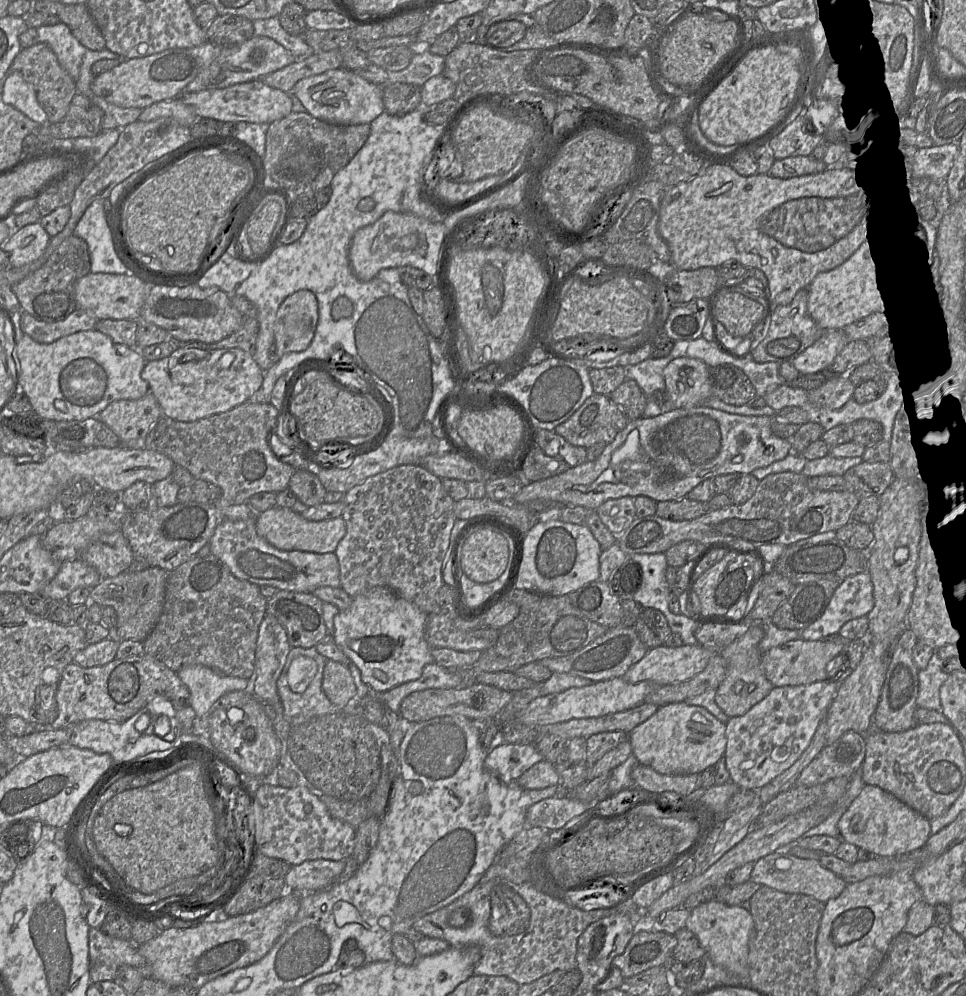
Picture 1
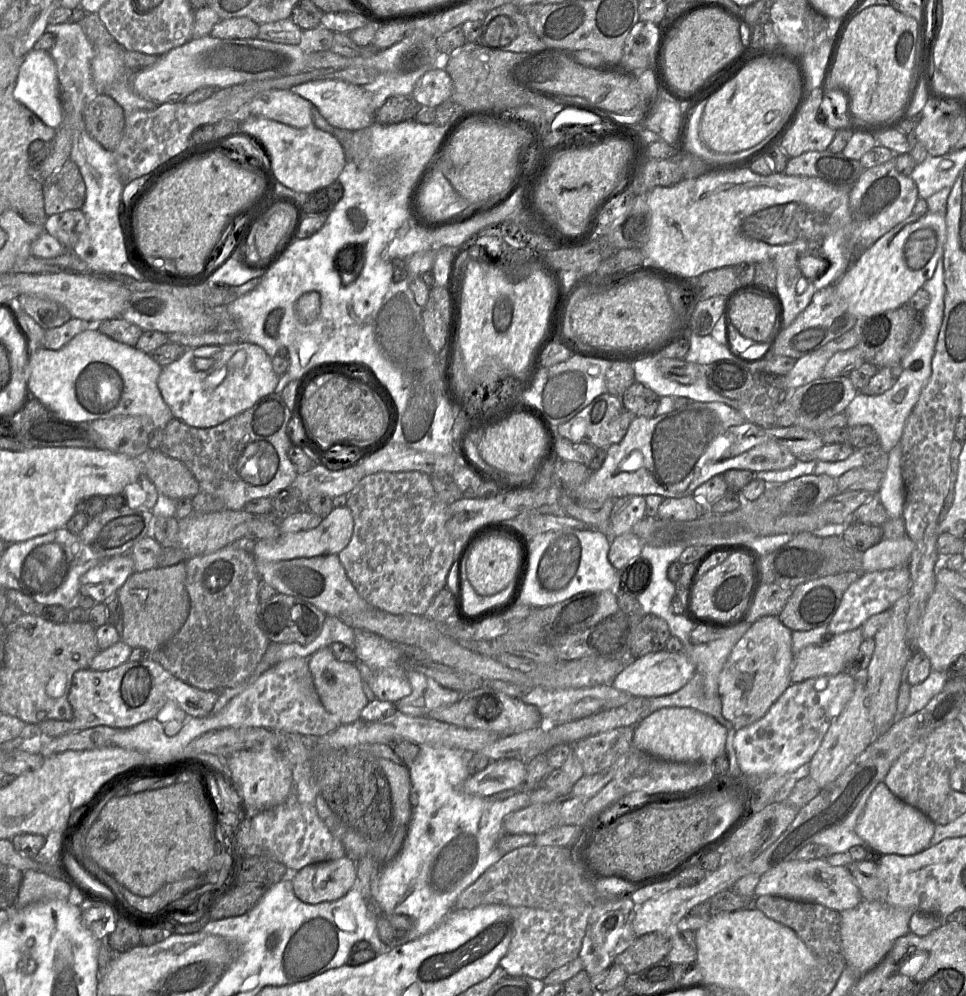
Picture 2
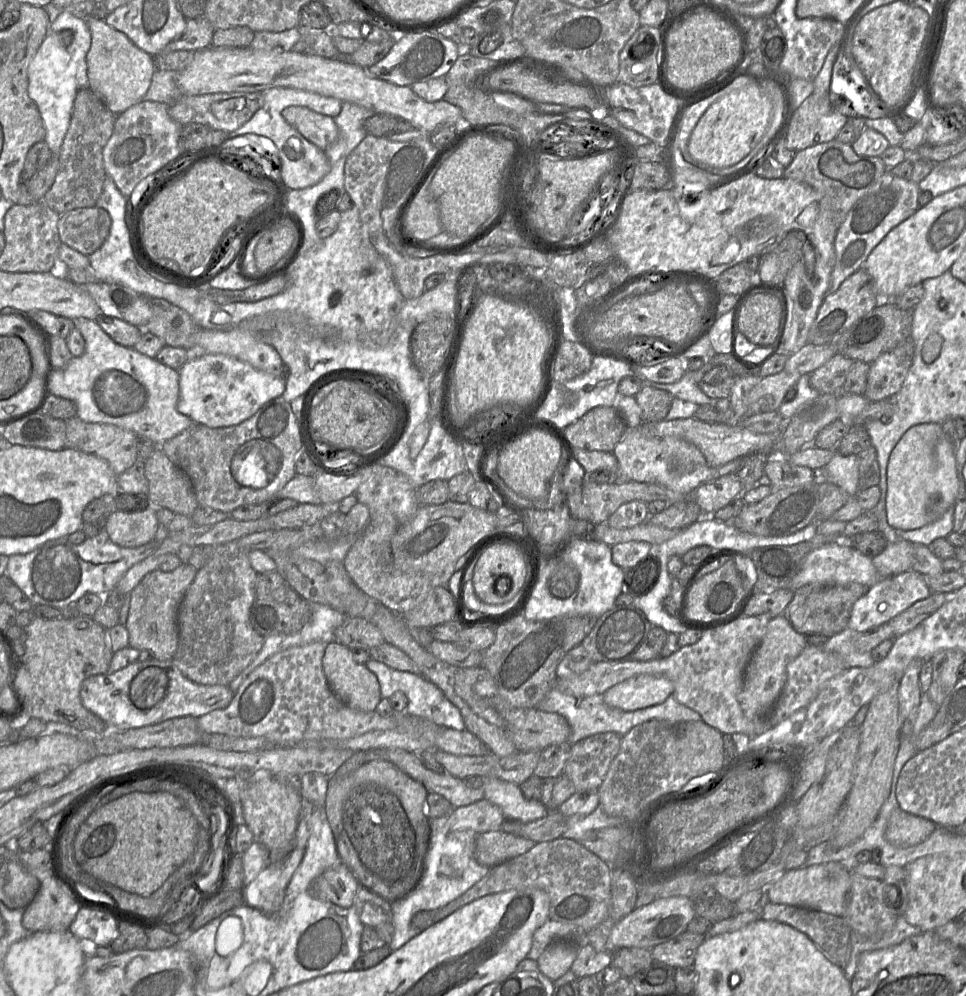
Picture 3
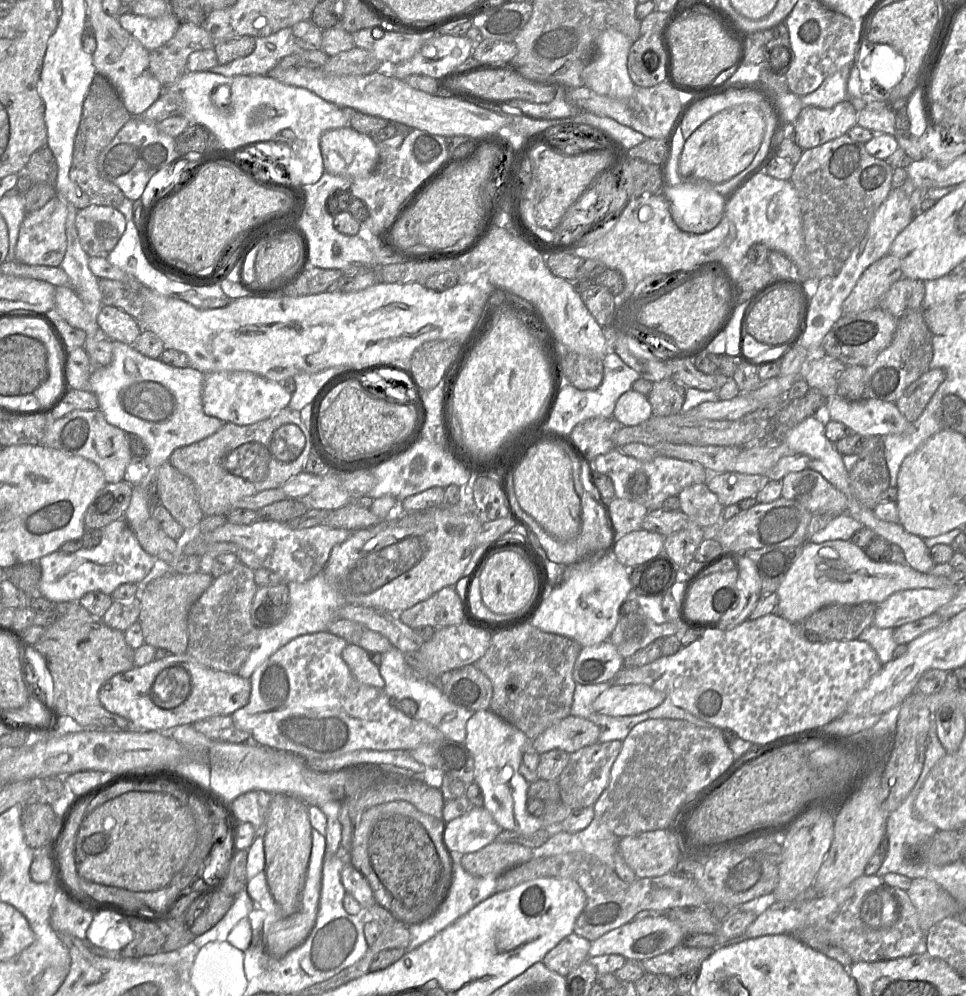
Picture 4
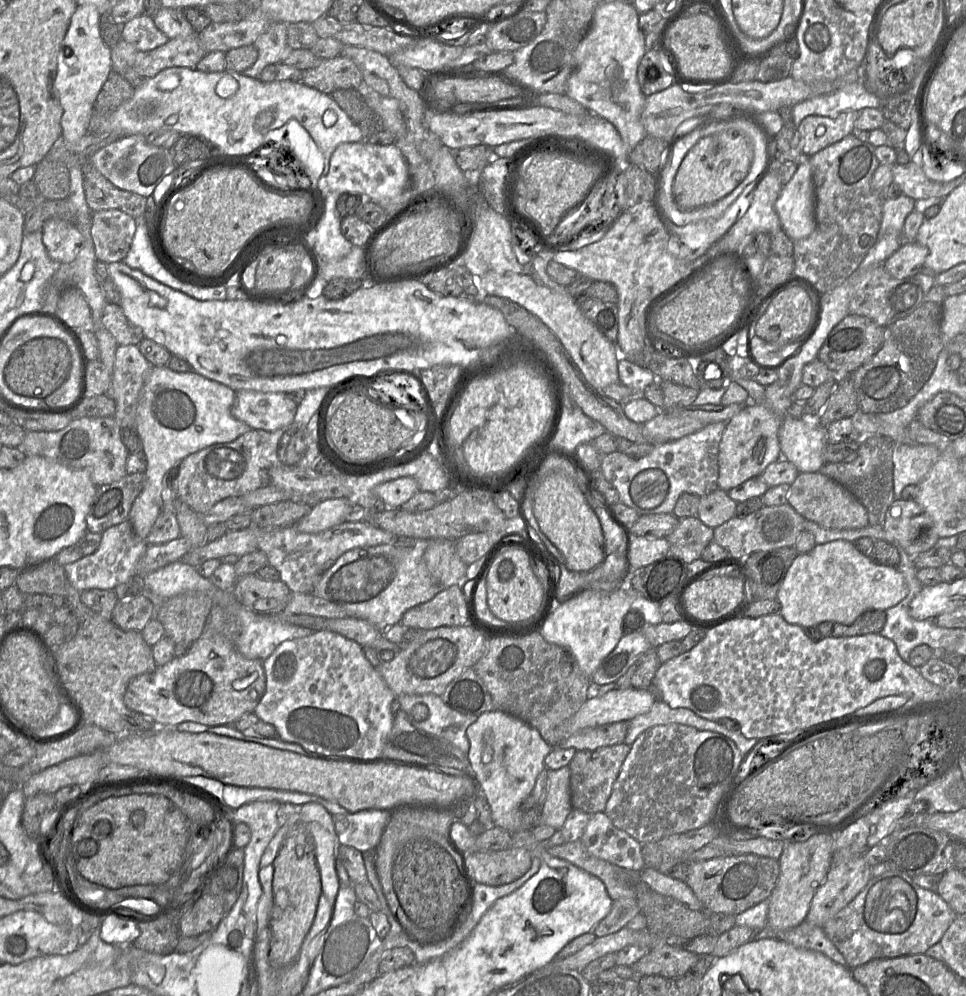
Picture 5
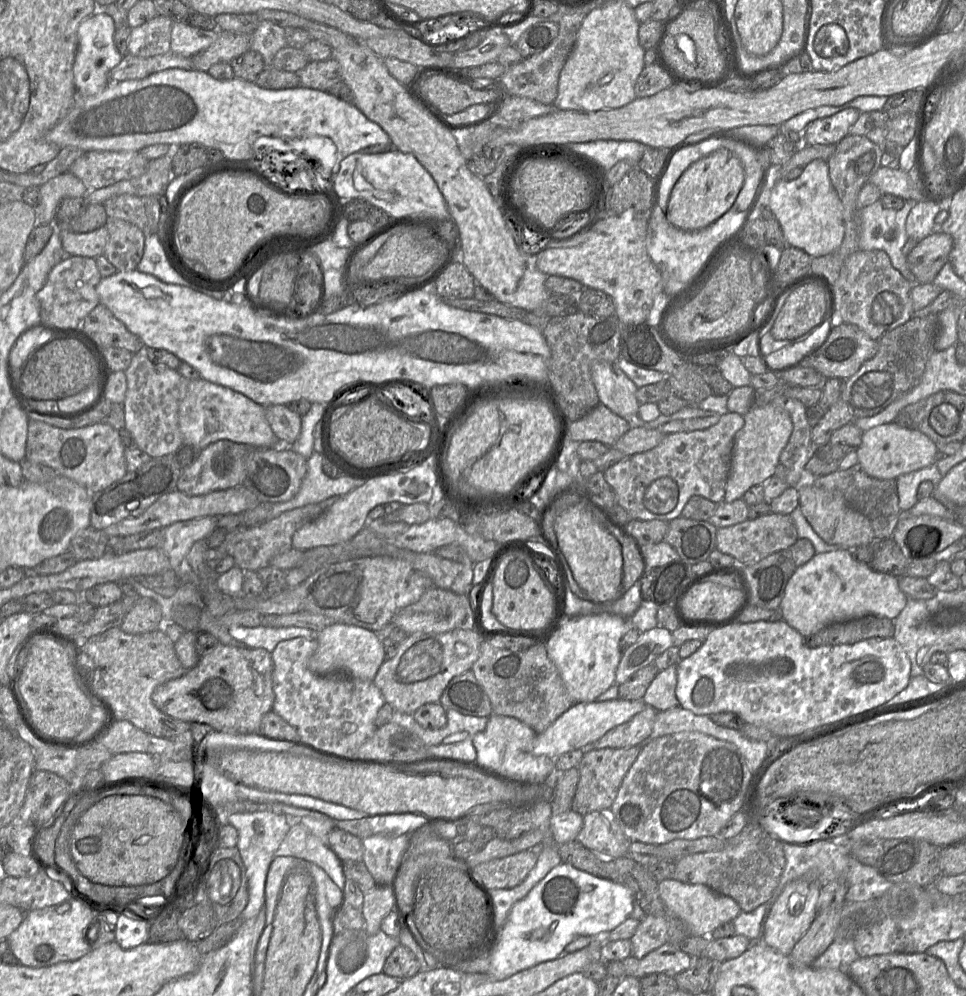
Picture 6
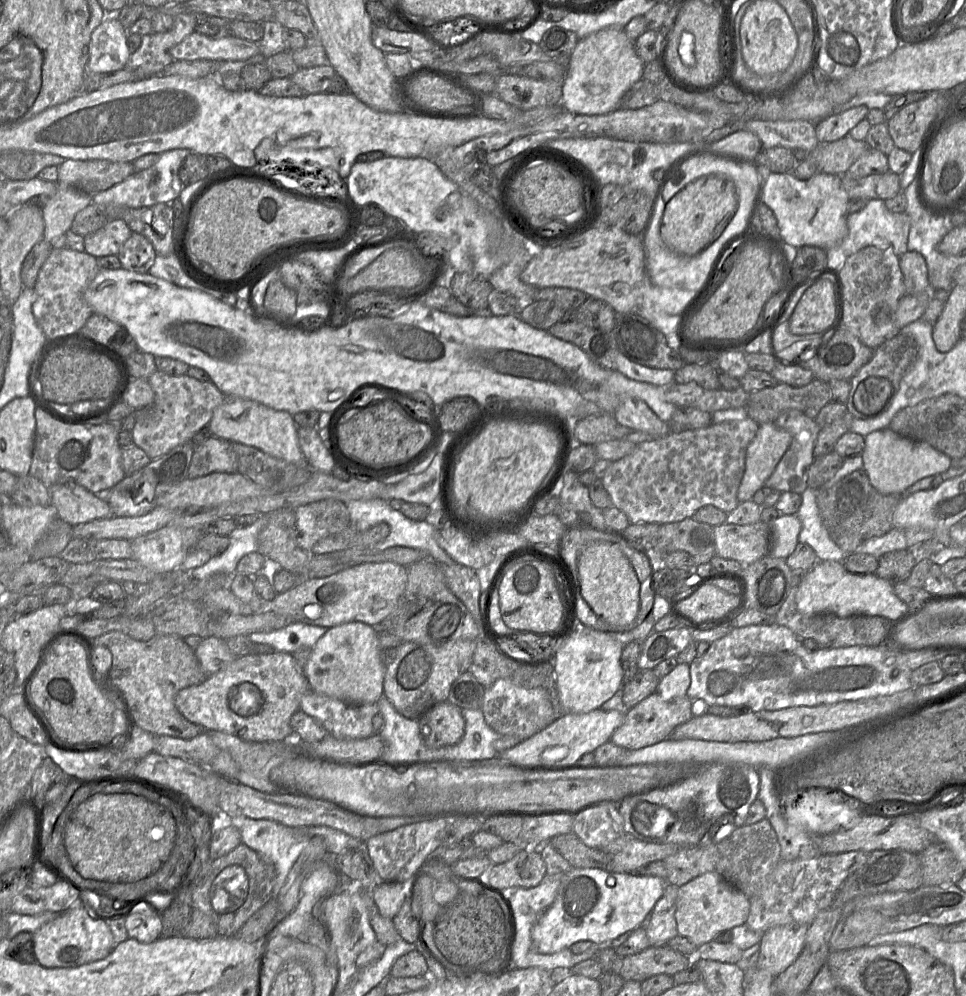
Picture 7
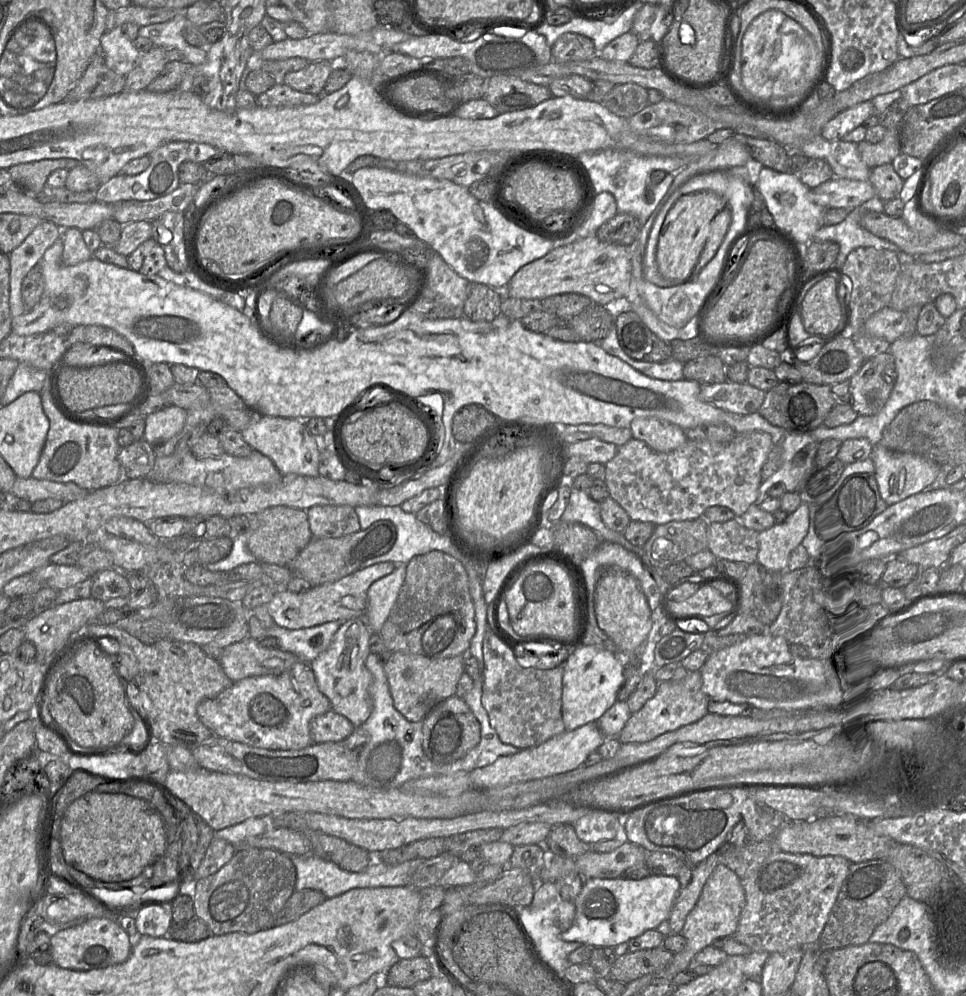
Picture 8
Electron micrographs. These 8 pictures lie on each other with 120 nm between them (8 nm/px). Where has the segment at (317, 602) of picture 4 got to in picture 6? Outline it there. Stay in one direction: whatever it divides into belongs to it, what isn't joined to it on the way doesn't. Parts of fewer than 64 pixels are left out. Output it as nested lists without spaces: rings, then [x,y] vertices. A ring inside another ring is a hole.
[[[233,625],[228,628],[229,635],[249,648],[263,648],[272,652],[276,645],[296,637],[313,638],[318,632],[304,627],[244,627]]]

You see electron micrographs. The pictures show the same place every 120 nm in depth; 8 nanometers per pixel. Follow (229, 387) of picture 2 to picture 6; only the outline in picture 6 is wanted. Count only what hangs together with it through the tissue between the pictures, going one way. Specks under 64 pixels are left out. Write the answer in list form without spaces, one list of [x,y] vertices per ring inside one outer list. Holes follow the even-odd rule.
[[[283,404],[264,407],[266,419],[279,442],[291,446],[301,432],[301,416]]]

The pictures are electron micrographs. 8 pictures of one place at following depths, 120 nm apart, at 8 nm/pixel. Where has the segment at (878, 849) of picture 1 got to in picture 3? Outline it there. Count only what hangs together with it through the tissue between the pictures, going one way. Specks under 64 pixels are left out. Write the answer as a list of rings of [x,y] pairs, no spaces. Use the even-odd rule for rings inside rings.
[[[897,806],[889,817],[885,838],[894,846],[910,847],[923,842],[936,826],[931,820],[908,813]]]

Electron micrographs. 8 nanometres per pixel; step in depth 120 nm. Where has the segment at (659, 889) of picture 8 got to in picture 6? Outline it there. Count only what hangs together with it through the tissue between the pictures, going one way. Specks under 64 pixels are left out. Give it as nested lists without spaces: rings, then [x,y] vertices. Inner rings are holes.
[[[561,862],[538,882],[525,898],[514,904],[506,923],[500,929],[497,945],[488,958],[489,968],[486,973],[496,980],[504,980],[542,962],[567,955],[564,949],[576,937],[611,932],[632,915],[634,905],[634,894],[629,888]]]

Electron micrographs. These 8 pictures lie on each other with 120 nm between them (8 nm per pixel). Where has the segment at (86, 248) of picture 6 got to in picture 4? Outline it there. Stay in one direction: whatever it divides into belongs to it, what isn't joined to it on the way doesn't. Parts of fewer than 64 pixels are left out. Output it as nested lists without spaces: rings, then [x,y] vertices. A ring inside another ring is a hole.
[[[54,196],[42,208],[27,212],[19,229],[15,260],[29,265],[61,266],[67,249],[67,207],[63,198]]]

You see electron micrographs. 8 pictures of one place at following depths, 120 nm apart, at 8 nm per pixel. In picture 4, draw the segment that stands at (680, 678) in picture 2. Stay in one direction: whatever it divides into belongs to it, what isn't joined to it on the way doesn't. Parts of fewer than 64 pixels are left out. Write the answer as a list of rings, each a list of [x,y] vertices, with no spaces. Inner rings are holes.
[[[644,684],[611,685],[593,702],[593,709],[611,717],[641,714],[659,706],[666,695]]]

